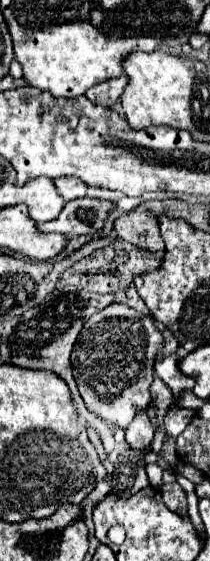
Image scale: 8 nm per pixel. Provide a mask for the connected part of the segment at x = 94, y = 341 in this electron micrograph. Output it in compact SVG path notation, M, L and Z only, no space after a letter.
M112 303L94 313L82 327L72 349L72 371L80 395L90 411L126 429L132 417L150 403L150 383L154 379L154 359L164 345L154 319L128 305Z

